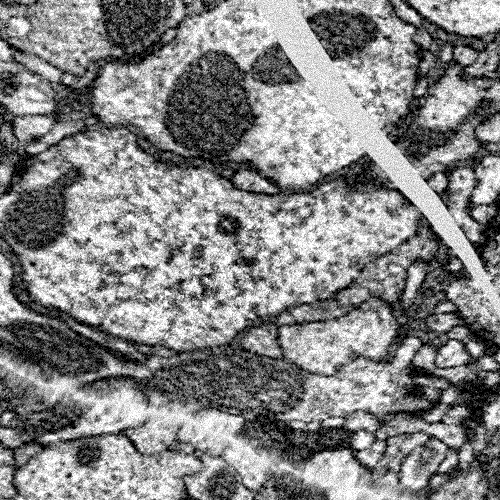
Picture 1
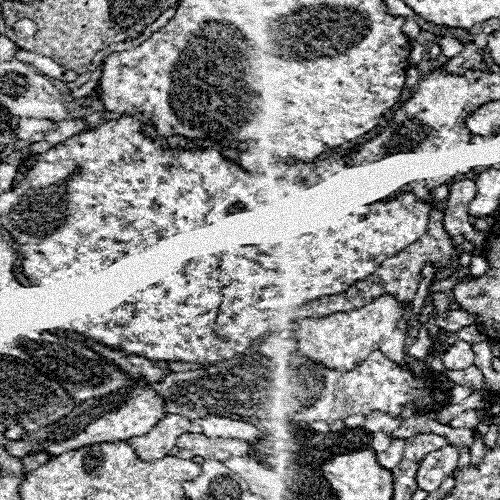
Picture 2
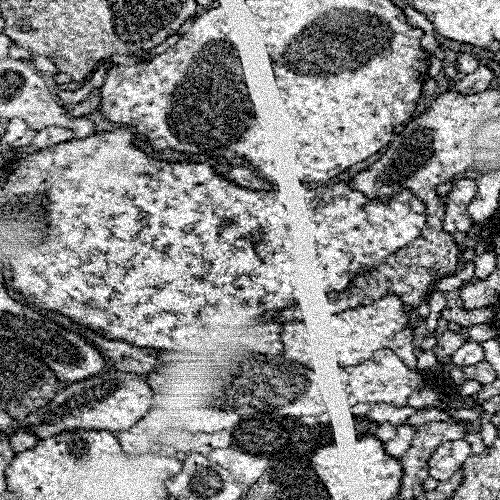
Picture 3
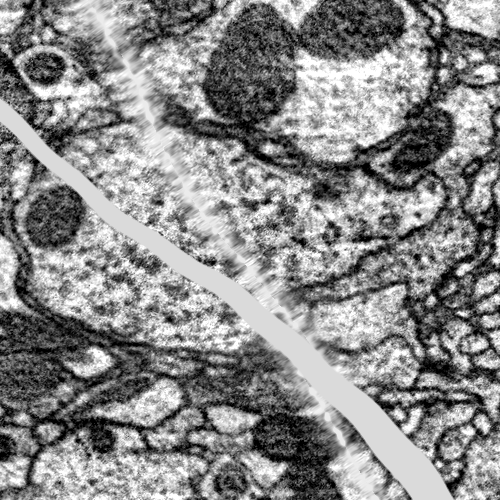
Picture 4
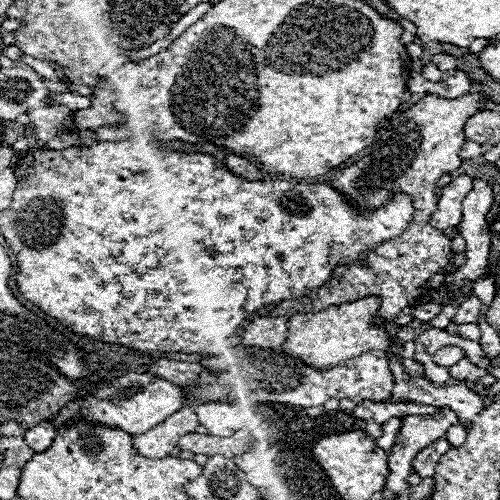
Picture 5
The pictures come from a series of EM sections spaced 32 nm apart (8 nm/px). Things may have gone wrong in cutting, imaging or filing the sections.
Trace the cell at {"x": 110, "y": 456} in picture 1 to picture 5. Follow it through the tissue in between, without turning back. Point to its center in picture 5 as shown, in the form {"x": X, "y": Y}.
{"x": 92, "y": 485}

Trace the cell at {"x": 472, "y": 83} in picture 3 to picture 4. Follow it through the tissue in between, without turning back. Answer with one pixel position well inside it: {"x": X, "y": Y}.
{"x": 489, "y": 73}

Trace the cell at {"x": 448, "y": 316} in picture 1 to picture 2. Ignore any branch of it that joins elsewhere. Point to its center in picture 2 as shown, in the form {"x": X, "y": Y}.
{"x": 451, "y": 322}

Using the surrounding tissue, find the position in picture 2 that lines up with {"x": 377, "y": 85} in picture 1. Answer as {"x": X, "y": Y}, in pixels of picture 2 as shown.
{"x": 367, "y": 79}

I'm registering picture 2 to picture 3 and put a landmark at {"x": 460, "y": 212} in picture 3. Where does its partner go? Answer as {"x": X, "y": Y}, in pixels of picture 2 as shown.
{"x": 459, "y": 213}

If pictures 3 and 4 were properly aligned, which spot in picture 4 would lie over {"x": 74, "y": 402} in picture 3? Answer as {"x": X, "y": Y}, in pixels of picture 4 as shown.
{"x": 95, "y": 400}

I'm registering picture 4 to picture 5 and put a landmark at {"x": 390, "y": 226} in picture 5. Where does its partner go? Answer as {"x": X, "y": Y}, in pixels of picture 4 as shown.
{"x": 419, "y": 212}

